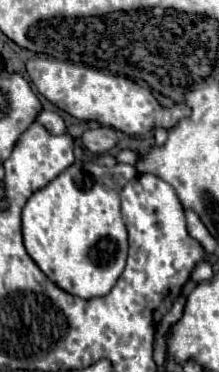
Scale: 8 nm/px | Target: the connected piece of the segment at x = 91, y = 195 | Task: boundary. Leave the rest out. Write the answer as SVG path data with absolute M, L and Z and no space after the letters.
M76 161L68 169L64 169L56 179L52 179L46 187L38 189L22 209L22 235L28 255L36 261L36 265L48 275L52 283L64 289L70 295L82 299L94 299L110 293L114 283L126 265L128 253L128 235L120 215L120 191L124 183L118 183L116 173L108 167L100 167L96 163Z

